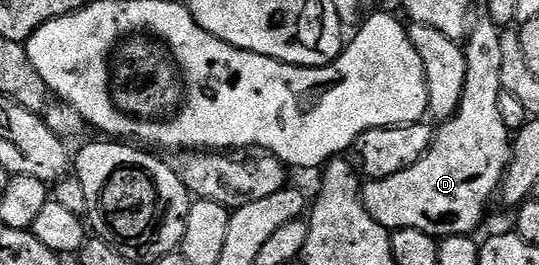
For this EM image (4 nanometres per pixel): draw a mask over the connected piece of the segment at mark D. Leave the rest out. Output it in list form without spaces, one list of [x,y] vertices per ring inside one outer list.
[[[483,19],[473,22],[470,36],[464,42],[468,75],[458,110],[451,115],[450,120],[437,126],[434,142],[417,163],[404,171],[396,171],[396,175],[388,175],[375,181],[367,180],[361,186],[362,201],[366,205],[368,215],[372,215],[376,223],[391,231],[415,229],[441,239],[473,234],[473,229],[485,219],[490,200],[493,197],[495,200],[496,194],[502,188],[502,176],[510,162],[512,148],[512,130],[504,125],[504,119],[500,117],[500,95],[503,93],[500,79],[501,38],[499,26],[493,21]]]

